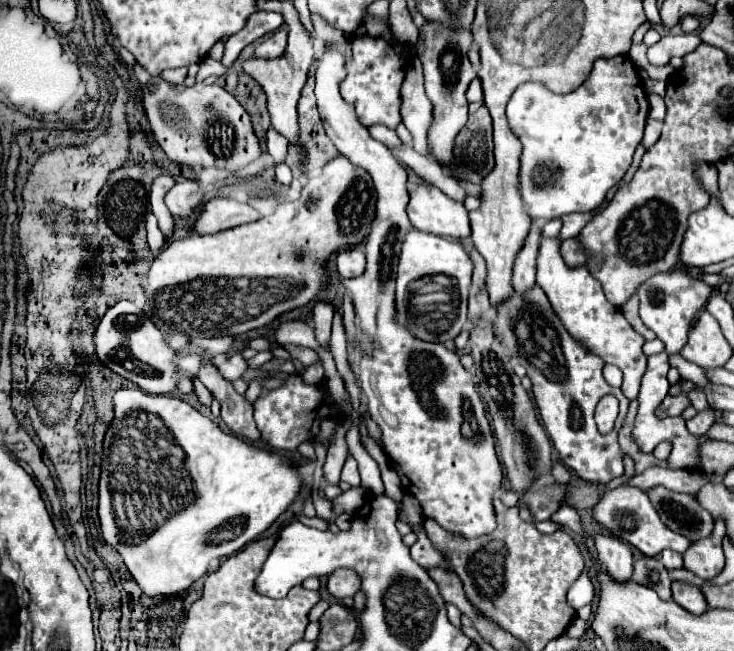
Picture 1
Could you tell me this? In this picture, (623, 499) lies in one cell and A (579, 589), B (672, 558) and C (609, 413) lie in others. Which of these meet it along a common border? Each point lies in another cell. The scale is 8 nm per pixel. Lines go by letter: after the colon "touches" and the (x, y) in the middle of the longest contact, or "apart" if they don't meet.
A: apart
B: touches (670, 548)
C: apart

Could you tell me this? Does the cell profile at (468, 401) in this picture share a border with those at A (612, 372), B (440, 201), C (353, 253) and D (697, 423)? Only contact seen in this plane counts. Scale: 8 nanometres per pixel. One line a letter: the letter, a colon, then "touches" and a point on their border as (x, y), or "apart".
A: apart
B: touches (406, 208)
C: touches (364, 265)
D: apart

